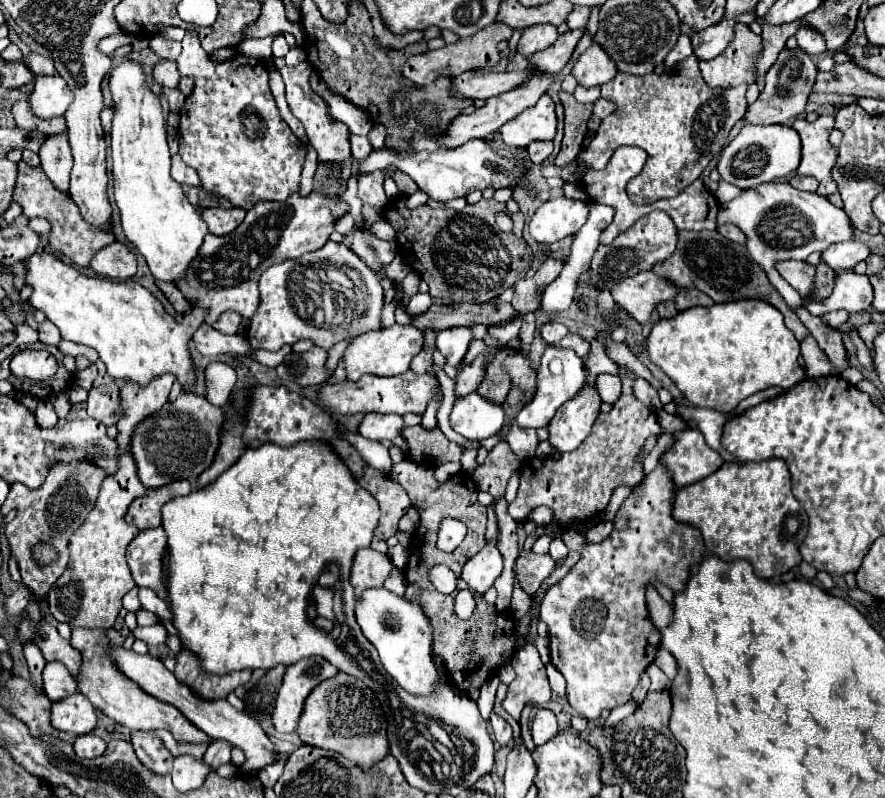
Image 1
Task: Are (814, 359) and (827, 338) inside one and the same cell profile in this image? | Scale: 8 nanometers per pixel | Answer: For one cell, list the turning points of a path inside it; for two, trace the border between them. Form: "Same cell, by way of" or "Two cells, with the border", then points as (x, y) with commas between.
Two cells, with the border (808, 332), (813, 334), (819, 347), (835, 366), (835, 374)

